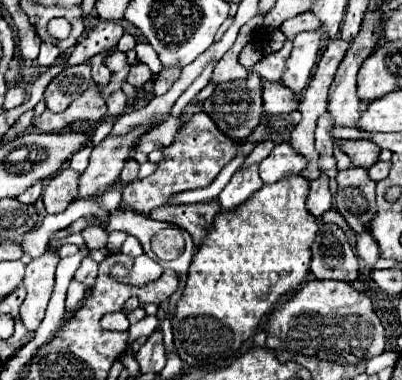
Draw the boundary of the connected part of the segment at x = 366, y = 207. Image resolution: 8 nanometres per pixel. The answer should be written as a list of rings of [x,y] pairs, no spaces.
[[[351,167],[347,171],[339,171],[337,175],[337,197],[335,207],[345,217],[349,227],[359,235],[369,231],[371,219],[375,217],[375,181],[369,177],[367,169]]]

